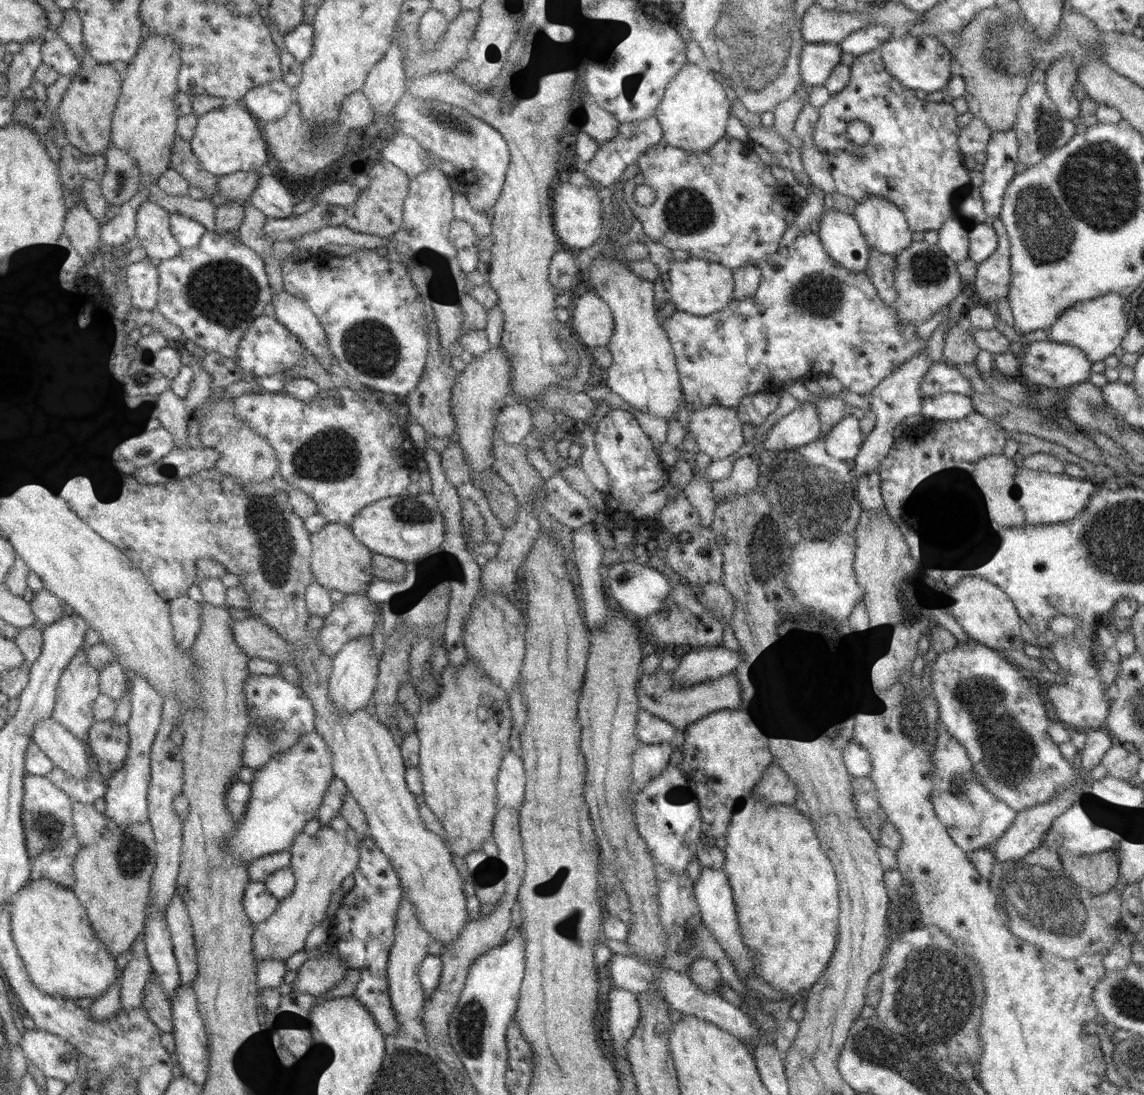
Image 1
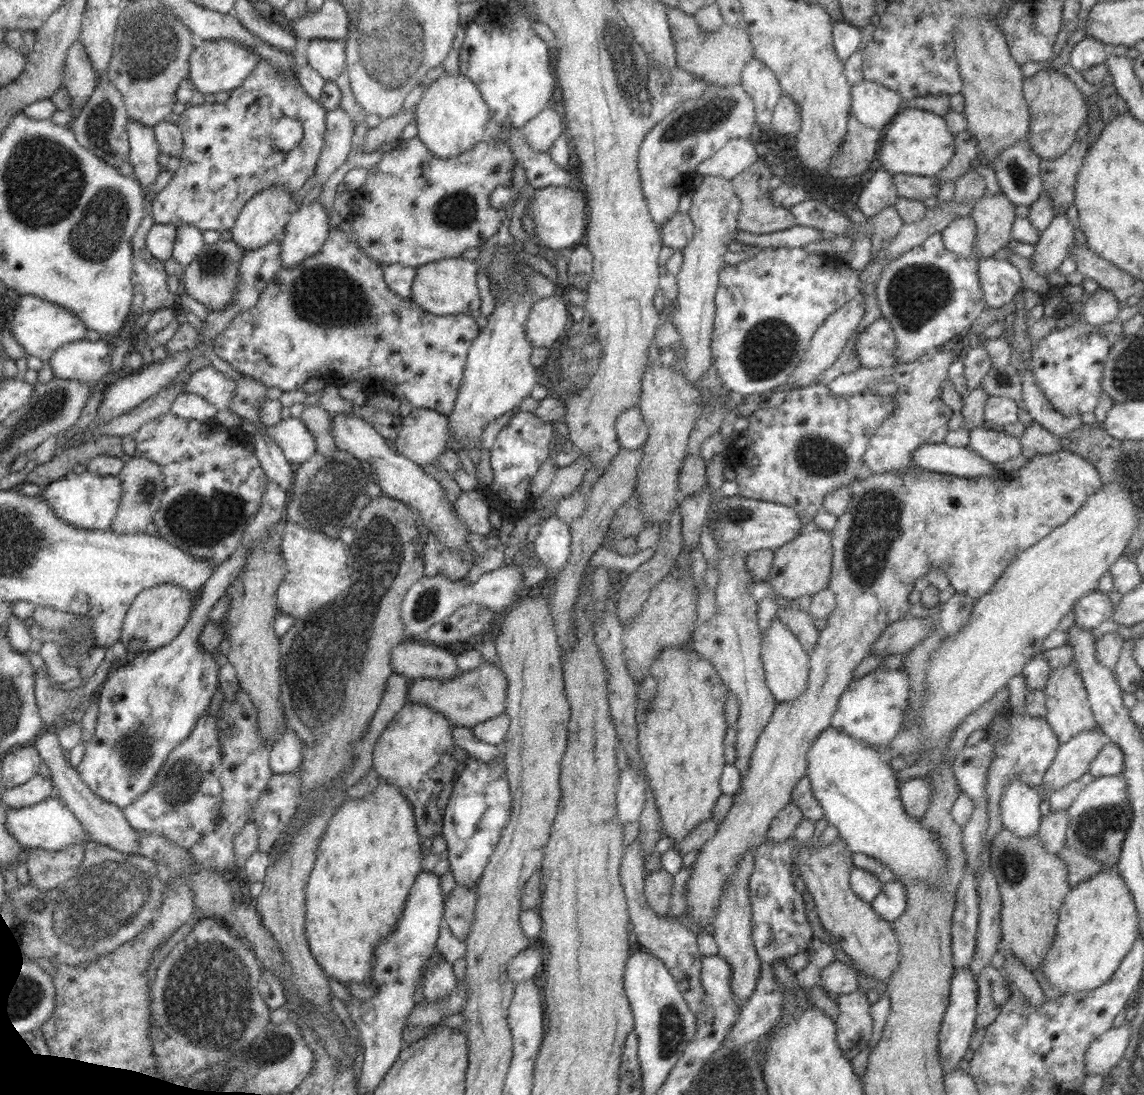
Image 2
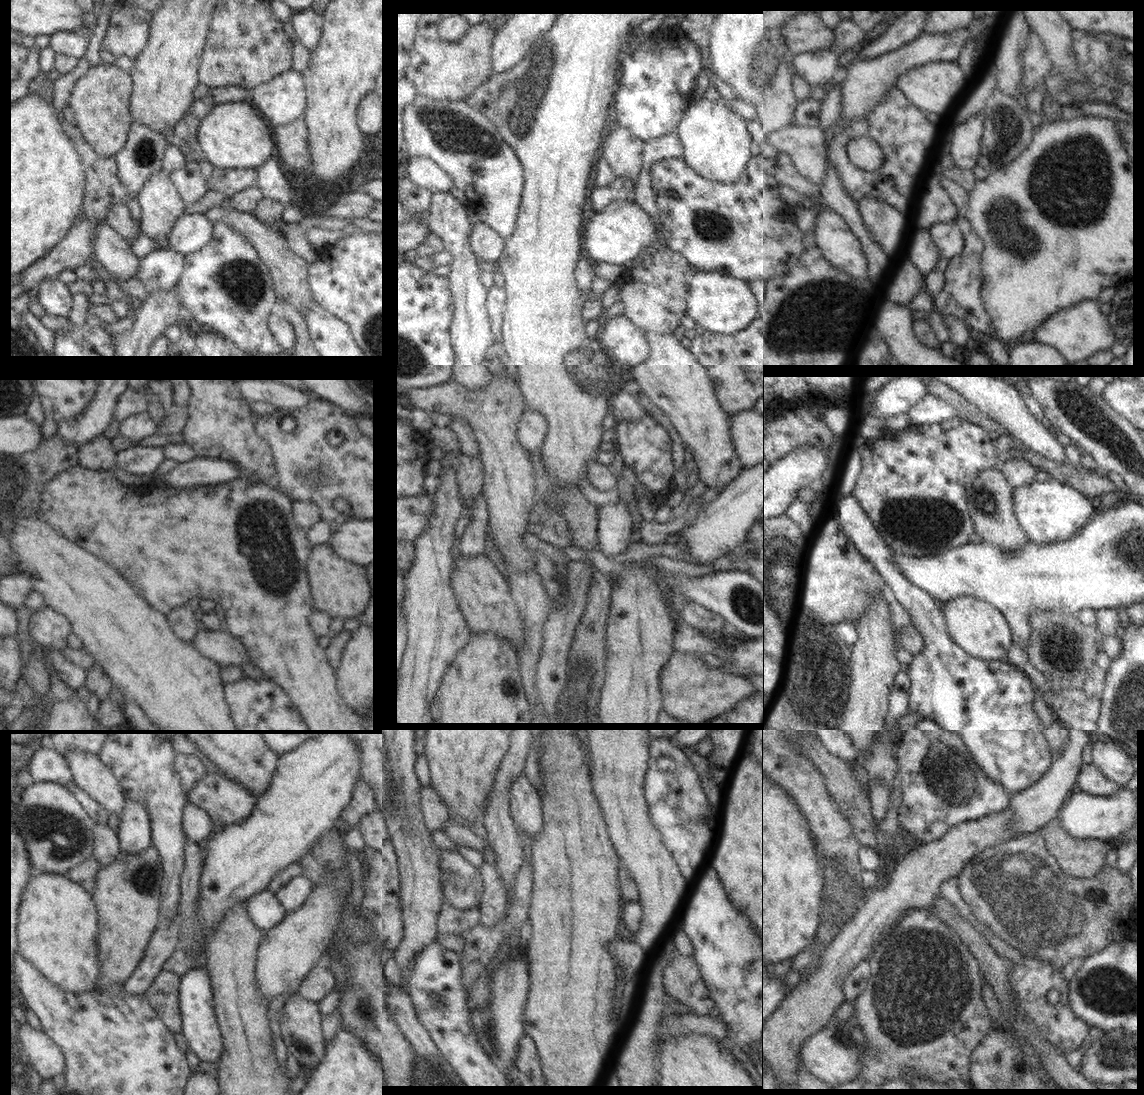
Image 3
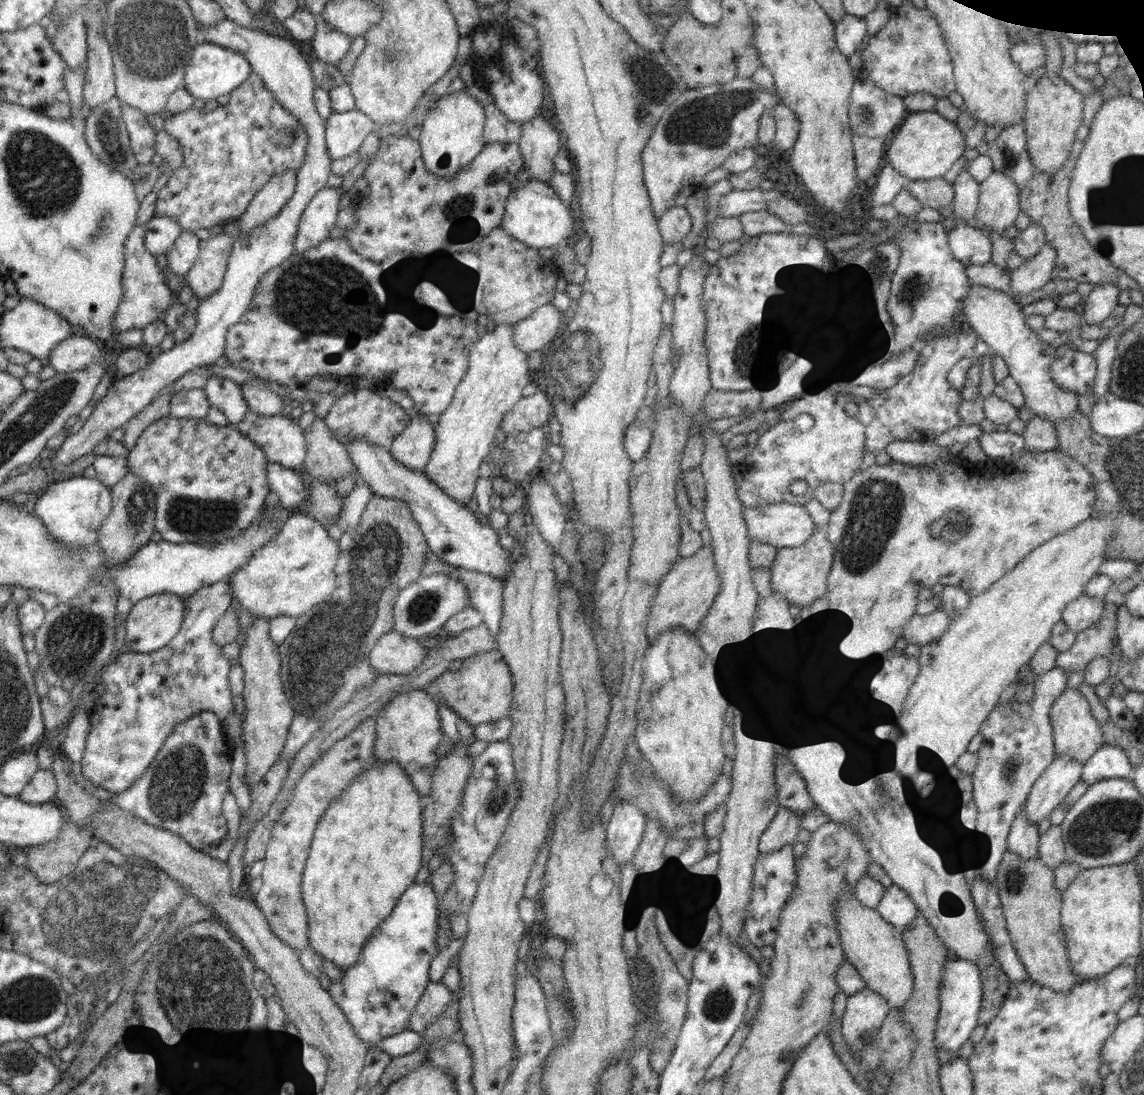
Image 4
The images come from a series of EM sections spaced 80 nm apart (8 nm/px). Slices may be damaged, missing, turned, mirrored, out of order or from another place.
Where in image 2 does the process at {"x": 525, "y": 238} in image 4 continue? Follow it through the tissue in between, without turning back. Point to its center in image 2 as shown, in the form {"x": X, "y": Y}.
{"x": 558, "y": 212}

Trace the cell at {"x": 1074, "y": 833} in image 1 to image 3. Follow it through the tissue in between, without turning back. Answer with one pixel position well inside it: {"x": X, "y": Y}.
{"x": 1083, "y": 815}

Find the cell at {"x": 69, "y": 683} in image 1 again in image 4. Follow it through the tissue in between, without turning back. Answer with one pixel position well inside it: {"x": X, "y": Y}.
{"x": 1076, "y": 734}

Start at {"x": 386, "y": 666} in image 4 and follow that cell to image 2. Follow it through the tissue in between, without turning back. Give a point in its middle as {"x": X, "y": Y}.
{"x": 410, "y": 659}

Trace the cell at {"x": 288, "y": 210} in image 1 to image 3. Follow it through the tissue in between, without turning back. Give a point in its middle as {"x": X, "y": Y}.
{"x": 270, "y": 180}

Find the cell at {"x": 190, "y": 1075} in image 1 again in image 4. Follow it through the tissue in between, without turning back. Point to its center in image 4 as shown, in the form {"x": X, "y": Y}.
{"x": 960, "y": 990}

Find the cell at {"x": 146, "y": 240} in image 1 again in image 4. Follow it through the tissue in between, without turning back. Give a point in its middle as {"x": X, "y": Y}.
{"x": 998, "y": 205}

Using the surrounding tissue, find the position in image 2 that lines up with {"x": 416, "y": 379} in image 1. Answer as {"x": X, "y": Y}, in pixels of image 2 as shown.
{"x": 727, "y": 379}

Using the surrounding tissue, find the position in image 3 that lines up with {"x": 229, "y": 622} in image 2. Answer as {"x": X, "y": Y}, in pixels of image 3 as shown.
{"x": 901, "y": 628}

